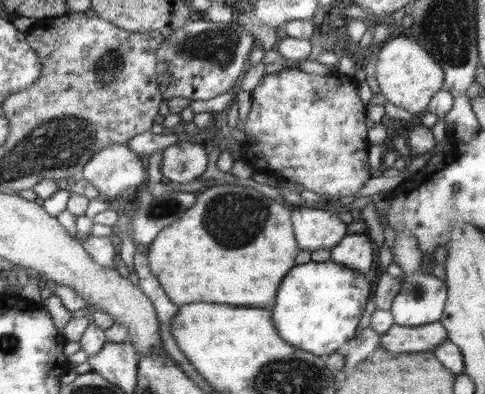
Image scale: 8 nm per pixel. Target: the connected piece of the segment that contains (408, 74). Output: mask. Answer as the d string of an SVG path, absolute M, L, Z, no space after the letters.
M397 31L377 48L372 55L376 59L376 80L387 103L407 110L413 116L429 110L432 98L434 98L439 90L445 88L442 66L406 32Z

